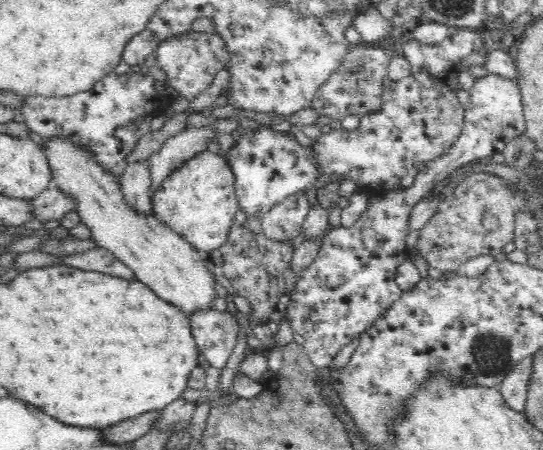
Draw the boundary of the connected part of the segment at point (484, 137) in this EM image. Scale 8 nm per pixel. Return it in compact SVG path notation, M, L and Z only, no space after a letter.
M492 73L474 80L469 104L464 107L463 126L452 149L442 157L422 162L410 187L371 195L360 219L350 227L332 229L313 262L295 273L286 319L292 327L293 341L305 349L319 369L330 365L345 345L380 319L403 295L396 283L396 271L410 251L406 237L410 232L412 209L418 202L440 188L456 169L502 154L512 139L523 137L525 119L517 83Z

